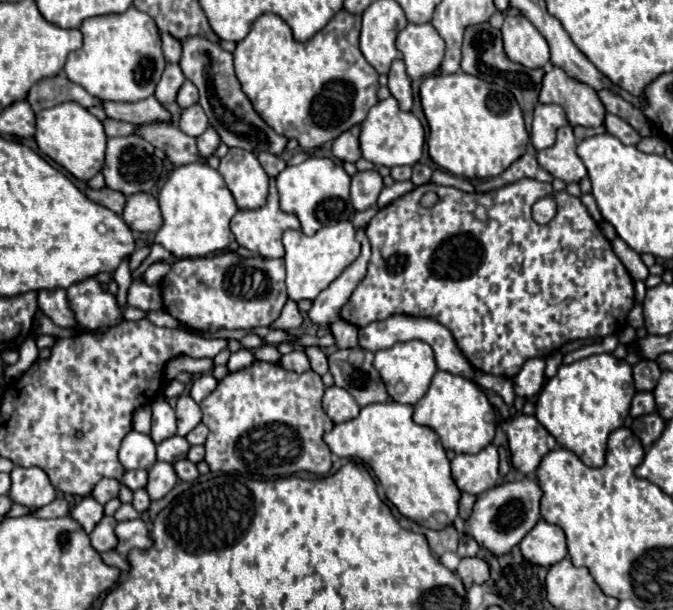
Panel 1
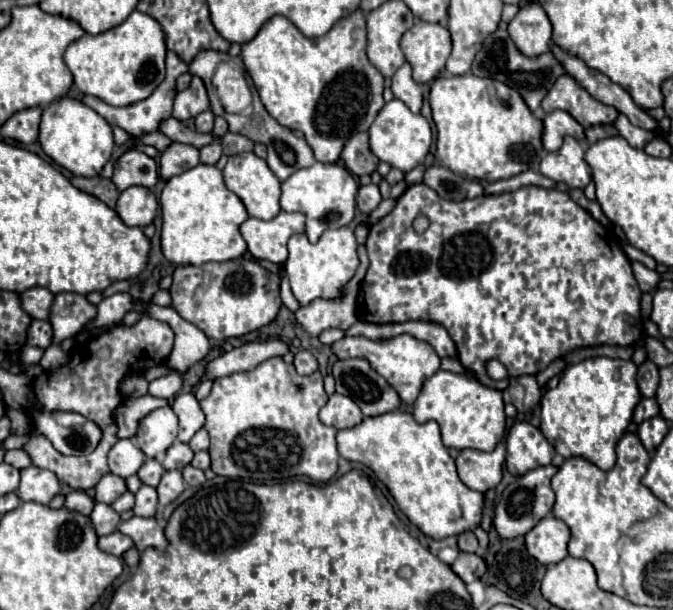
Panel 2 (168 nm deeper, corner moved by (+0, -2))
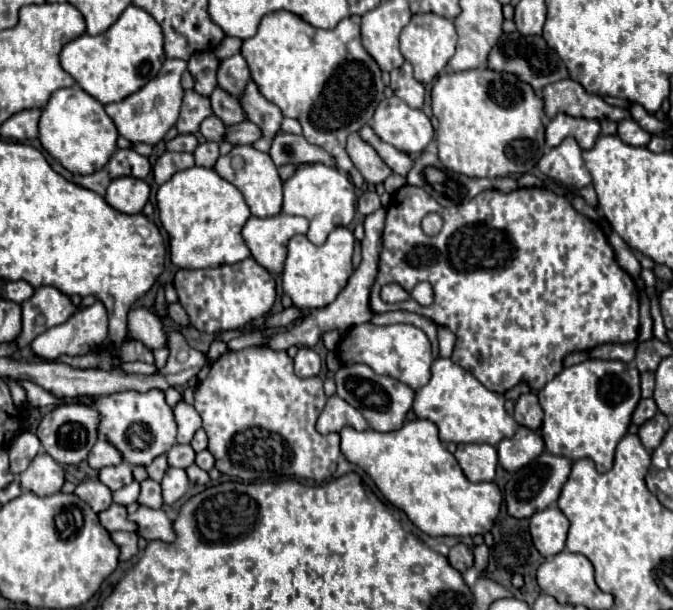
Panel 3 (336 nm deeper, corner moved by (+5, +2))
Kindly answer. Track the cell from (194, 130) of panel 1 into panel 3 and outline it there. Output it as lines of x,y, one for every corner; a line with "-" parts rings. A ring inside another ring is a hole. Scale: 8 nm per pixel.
211,115
211,117
207,117
207,119
201,123
199,131
201,131
201,135
203,135
207,141
217,141
217,143
219,143
221,137
223,137
225,125
221,123
221,119
217,119
215,115

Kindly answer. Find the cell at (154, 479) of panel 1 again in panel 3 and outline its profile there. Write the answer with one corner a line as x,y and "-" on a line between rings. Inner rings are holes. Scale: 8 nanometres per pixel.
169,467
163,481
161,481
161,489
163,489
163,503
165,505
173,505
179,497
185,495
189,487
189,479
187,473
183,469
173,469

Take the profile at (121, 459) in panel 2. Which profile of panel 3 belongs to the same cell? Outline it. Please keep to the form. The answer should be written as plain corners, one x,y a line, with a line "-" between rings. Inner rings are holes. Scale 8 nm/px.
99,437
99,441
95,443
95,447
91,449
91,455
87,457
87,463
93,469
101,469
101,467
115,467
123,463
123,455
121,451
105,437

